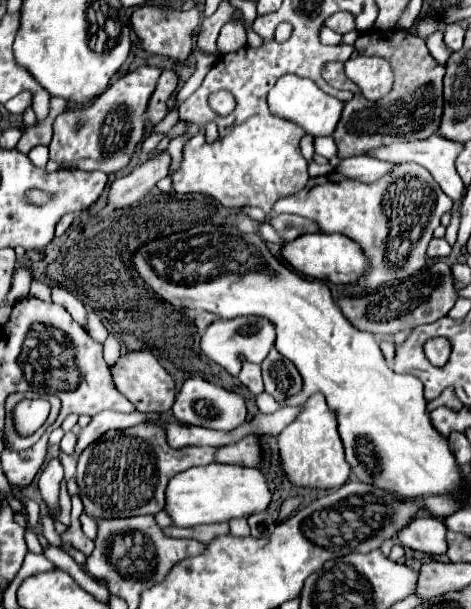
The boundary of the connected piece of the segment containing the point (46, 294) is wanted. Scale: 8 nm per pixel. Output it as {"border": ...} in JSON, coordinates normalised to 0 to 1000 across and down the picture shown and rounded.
{"border":[[[76,458],[66,461],[62,484],[85,489],[98,496],[110,496],[106,471]]]}

